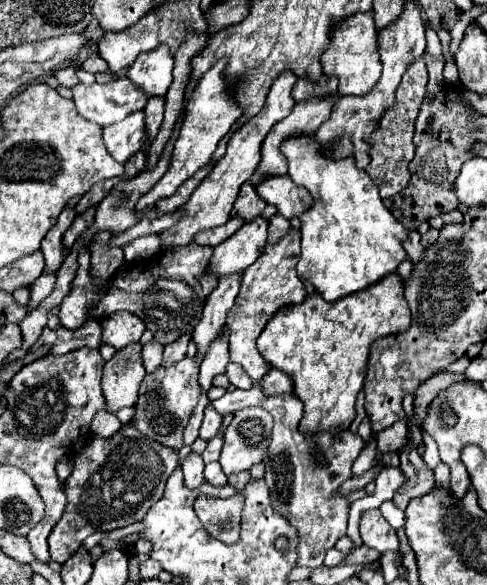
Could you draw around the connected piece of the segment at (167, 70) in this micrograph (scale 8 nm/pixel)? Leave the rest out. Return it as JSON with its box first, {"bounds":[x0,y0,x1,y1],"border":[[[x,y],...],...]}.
{"bounds":[128,46,172,96],"border":[[[158,46],[150,52],[142,52],[138,60],[128,68],[128,78],[148,96],[164,96],[172,82],[172,54],[170,48]]]}

